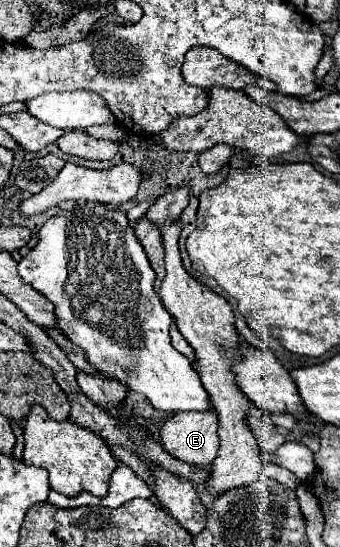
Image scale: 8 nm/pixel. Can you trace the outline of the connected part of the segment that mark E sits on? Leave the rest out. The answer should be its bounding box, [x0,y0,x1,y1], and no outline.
[162,411,220,467]

